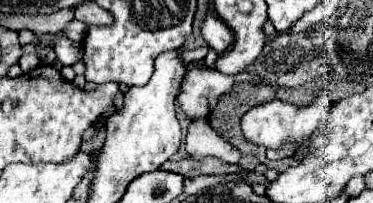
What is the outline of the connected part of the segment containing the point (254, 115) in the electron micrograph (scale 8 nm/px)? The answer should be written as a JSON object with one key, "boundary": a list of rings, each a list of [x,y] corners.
{"boundary":[[[320,95],[312,105],[308,107],[296,107],[292,103],[286,101],[270,101],[264,105],[258,105],[254,109],[250,109],[244,117],[242,117],[242,133],[248,141],[254,141],[256,145],[264,145],[264,147],[272,147],[278,149],[284,141],[308,141],[316,129],[322,123],[322,117],[332,109],[332,101],[328,95]]]}

